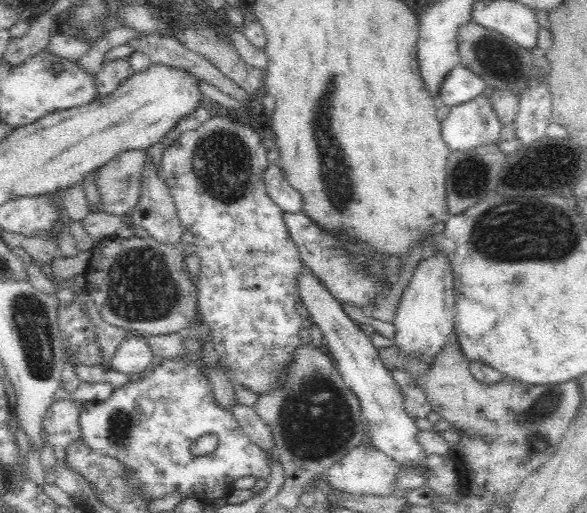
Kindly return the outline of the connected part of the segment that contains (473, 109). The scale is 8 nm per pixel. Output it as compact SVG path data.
M484 95L451 107L440 123L441 137L451 152L491 146L499 141L503 127L489 98Z

